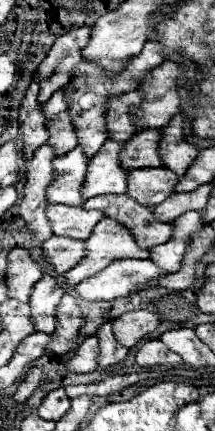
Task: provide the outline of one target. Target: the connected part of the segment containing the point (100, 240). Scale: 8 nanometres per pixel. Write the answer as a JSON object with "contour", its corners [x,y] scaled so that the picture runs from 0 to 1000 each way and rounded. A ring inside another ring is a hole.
{"contour":[[[474,508],[437,527],[428,545],[400,555],[400,592],[344,624],[298,633],[298,657],[316,666],[344,666],[363,652],[474,629],[512,606],[586,596],[688,601],[688,592],[688,578],[651,578],[623,550],[605,550],[605,536],[567,531],[549,513]]]}

